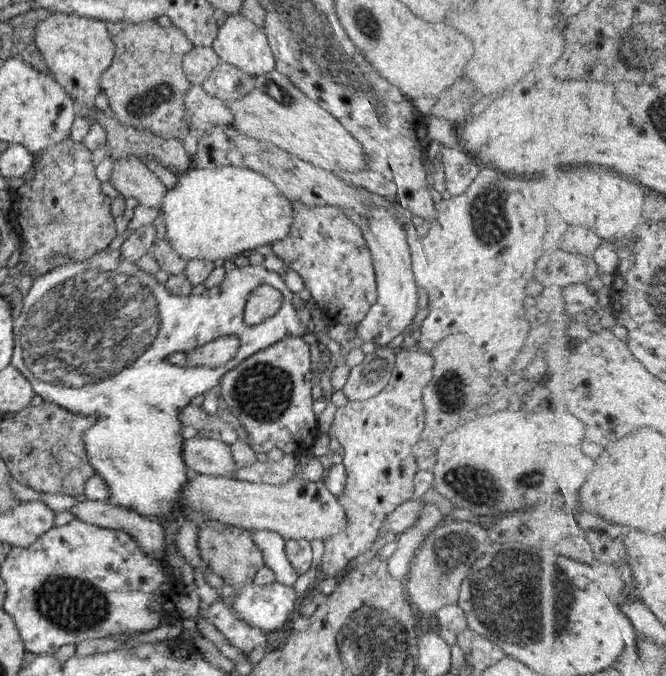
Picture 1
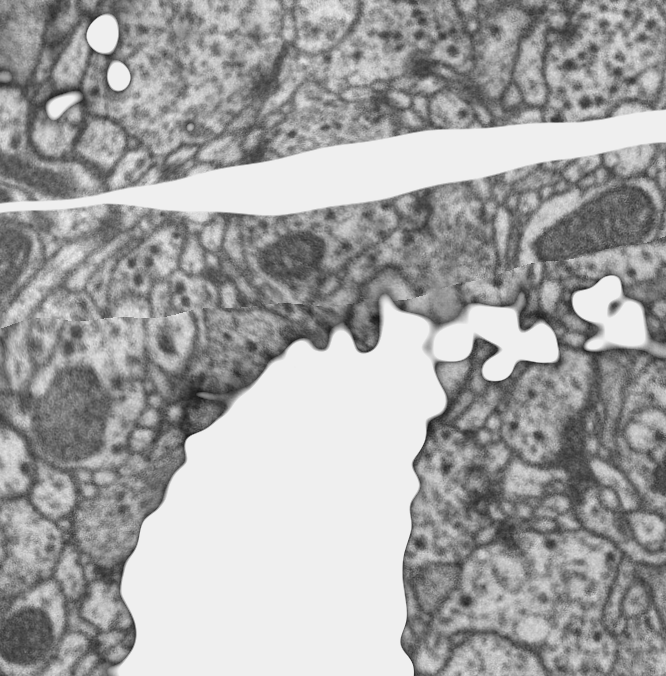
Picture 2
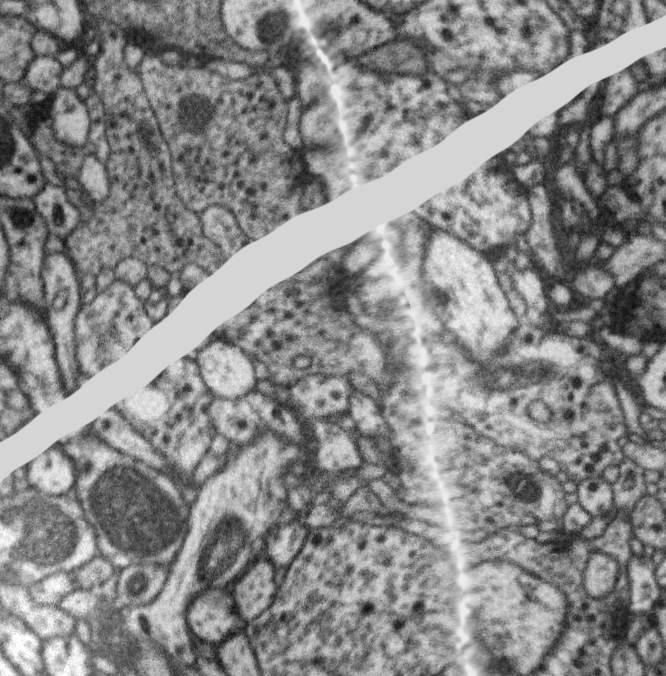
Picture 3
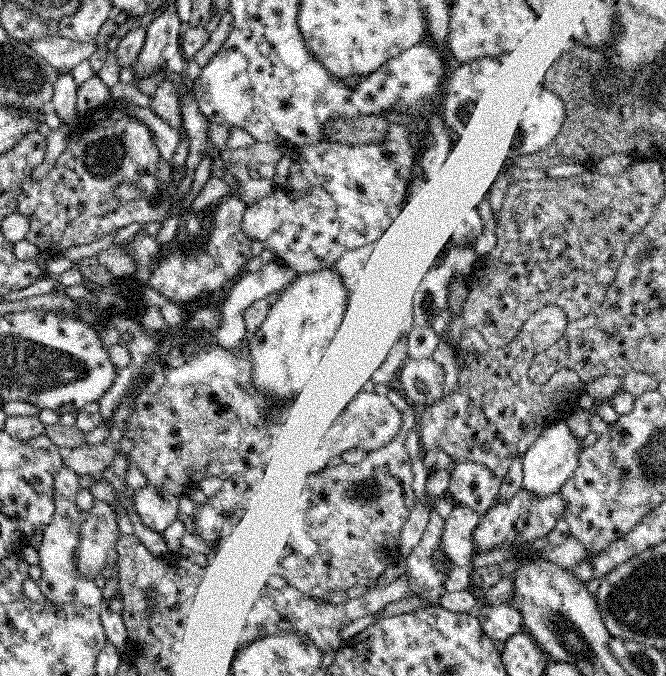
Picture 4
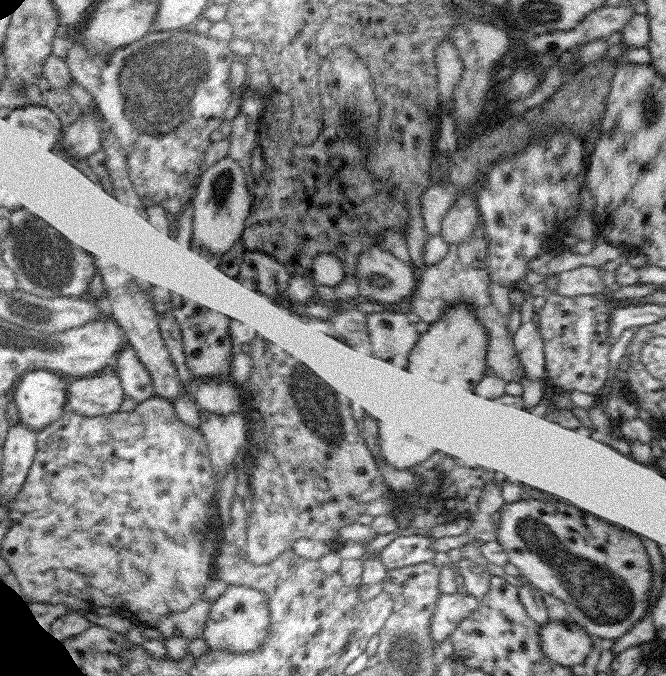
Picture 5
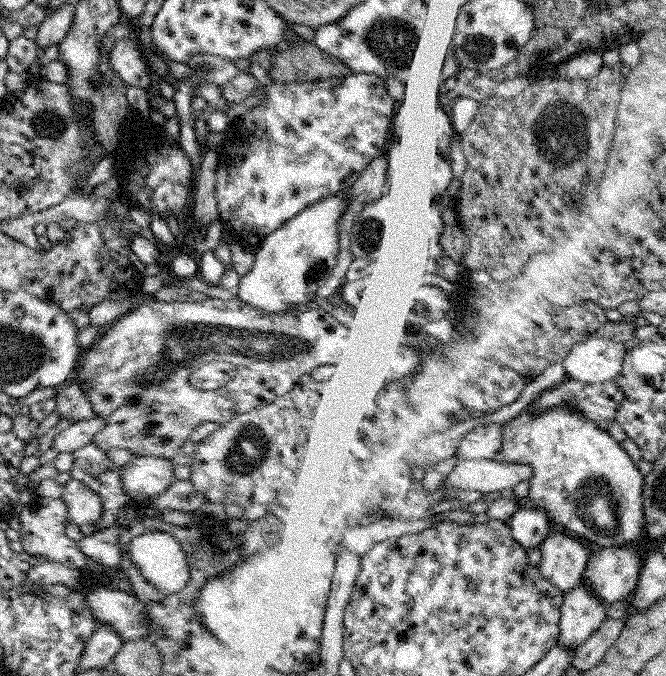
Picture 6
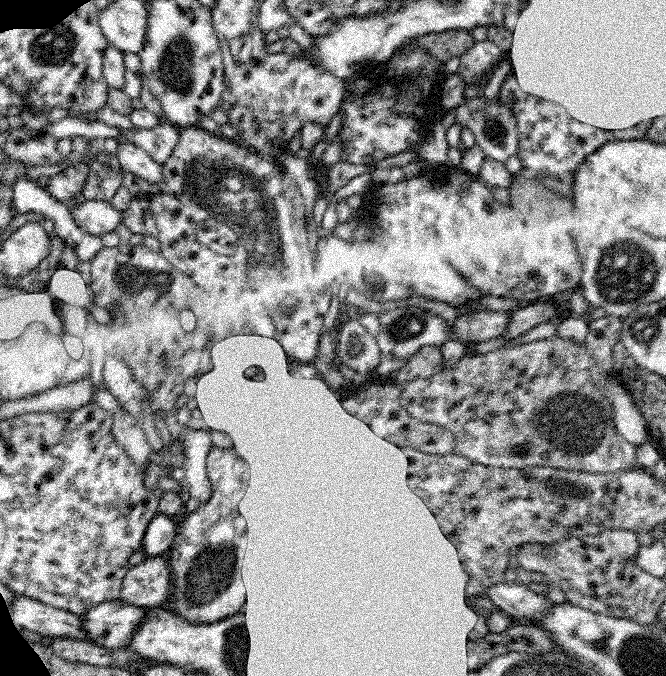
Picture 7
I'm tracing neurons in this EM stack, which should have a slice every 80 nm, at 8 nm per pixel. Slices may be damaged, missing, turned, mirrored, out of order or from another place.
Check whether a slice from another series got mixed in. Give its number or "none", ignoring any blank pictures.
1

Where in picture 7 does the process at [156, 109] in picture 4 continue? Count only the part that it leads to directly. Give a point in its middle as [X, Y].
[478, 60]

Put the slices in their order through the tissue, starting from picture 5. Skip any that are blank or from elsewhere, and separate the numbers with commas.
5, 2, 4, 3, 6, 7

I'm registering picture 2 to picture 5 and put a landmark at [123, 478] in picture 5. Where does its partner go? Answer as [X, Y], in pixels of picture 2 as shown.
[177, 76]

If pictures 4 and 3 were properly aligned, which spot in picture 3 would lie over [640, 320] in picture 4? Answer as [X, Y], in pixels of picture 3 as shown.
[137, 203]

